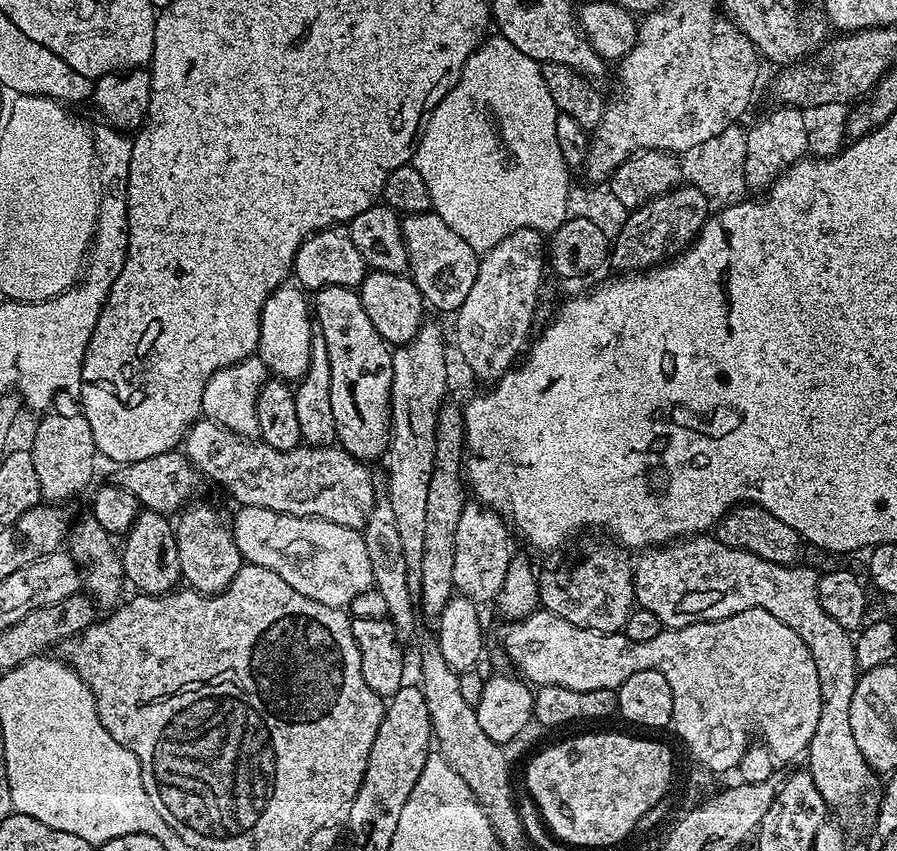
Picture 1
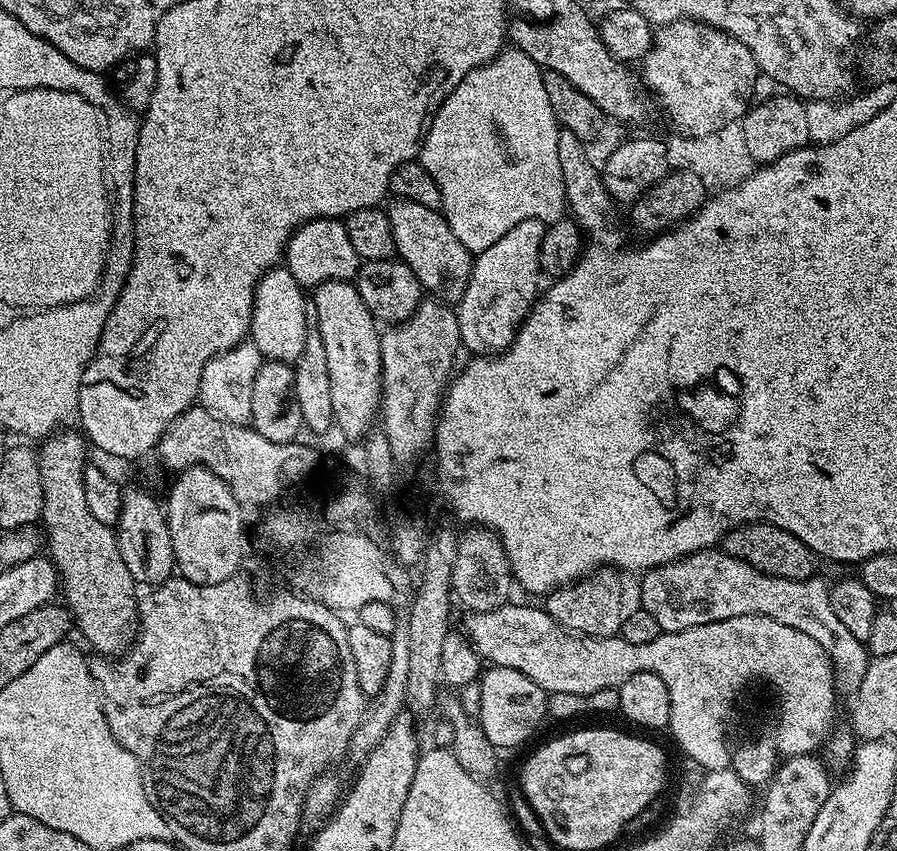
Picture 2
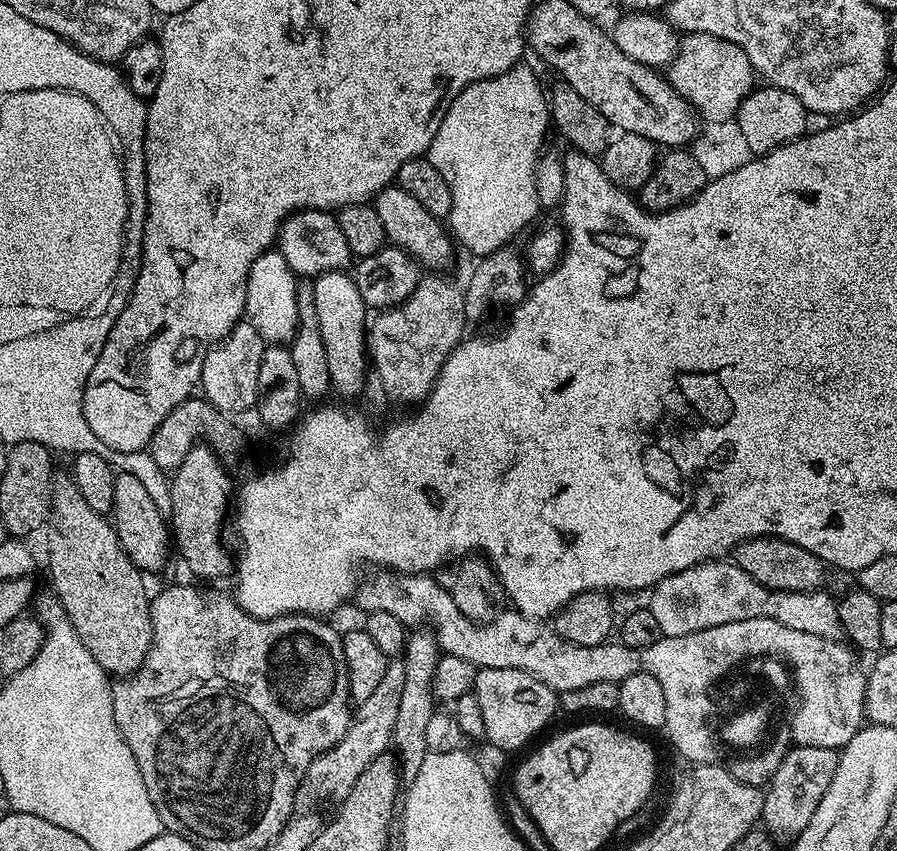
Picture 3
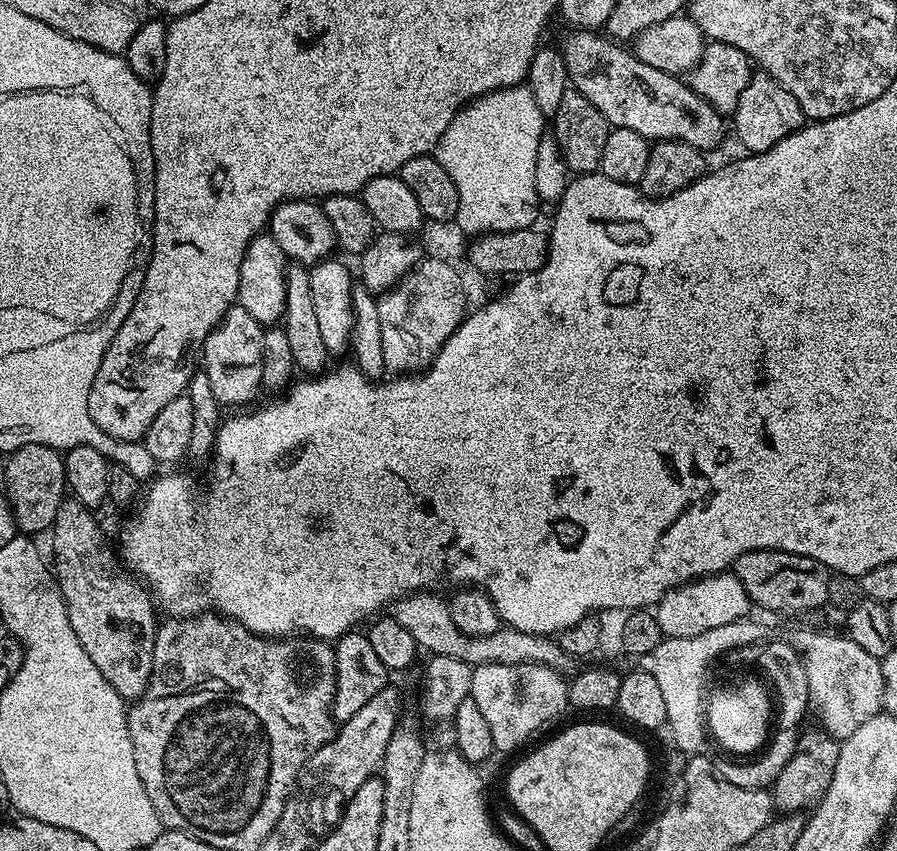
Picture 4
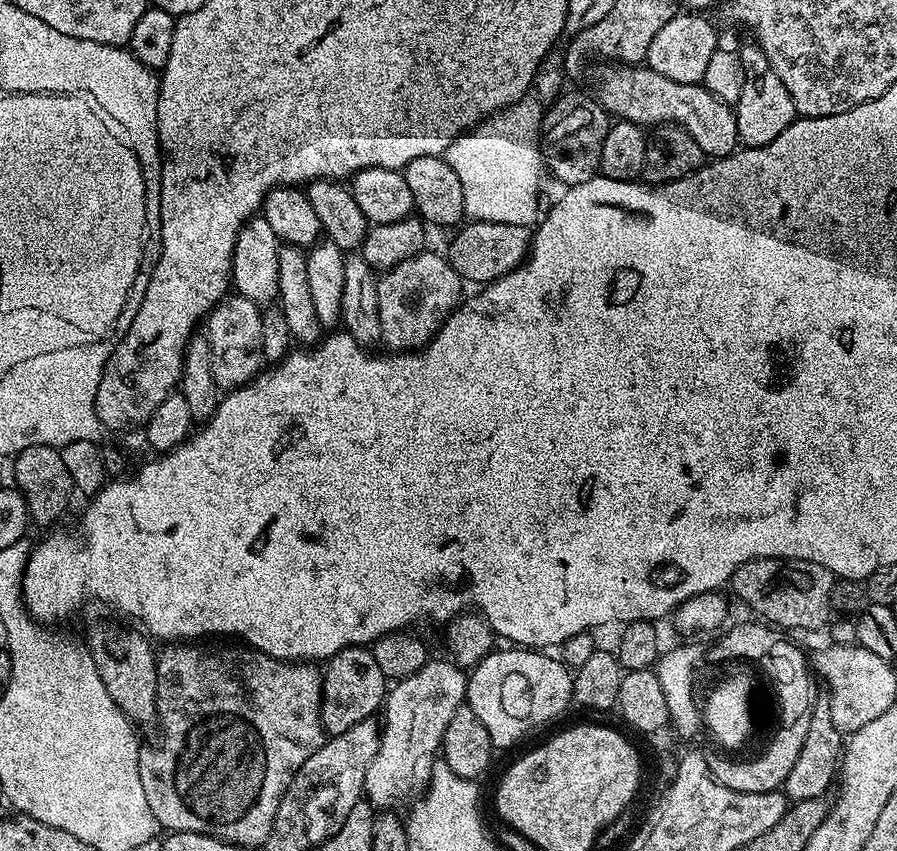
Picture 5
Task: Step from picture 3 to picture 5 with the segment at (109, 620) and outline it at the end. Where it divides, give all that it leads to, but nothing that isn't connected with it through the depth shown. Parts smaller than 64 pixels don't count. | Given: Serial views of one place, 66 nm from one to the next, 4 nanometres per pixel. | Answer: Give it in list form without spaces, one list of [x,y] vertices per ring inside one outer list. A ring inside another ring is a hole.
[[[96,624],[88,632],[86,647],[92,653],[94,666],[106,686],[110,698],[126,714],[133,725],[157,723],[156,695],[158,674],[156,673],[157,653],[152,653],[153,641],[143,631],[115,632],[104,624]]]

